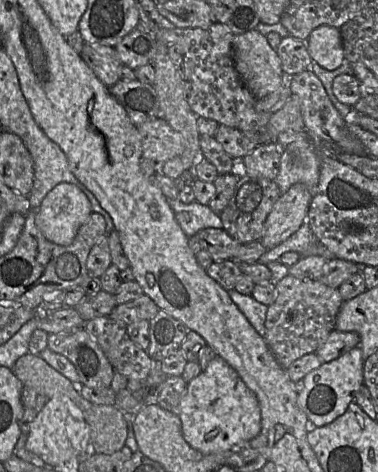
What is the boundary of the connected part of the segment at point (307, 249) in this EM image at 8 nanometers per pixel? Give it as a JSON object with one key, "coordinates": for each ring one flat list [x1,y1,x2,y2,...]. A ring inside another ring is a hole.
{"coordinates":[[308,215,307,221,304,221,294,234,276,247,267,250,257,262,266,265,273,261,279,261,280,256,289,251,298,252,301,257,318,255,328,261,336,258,313,233]]}

